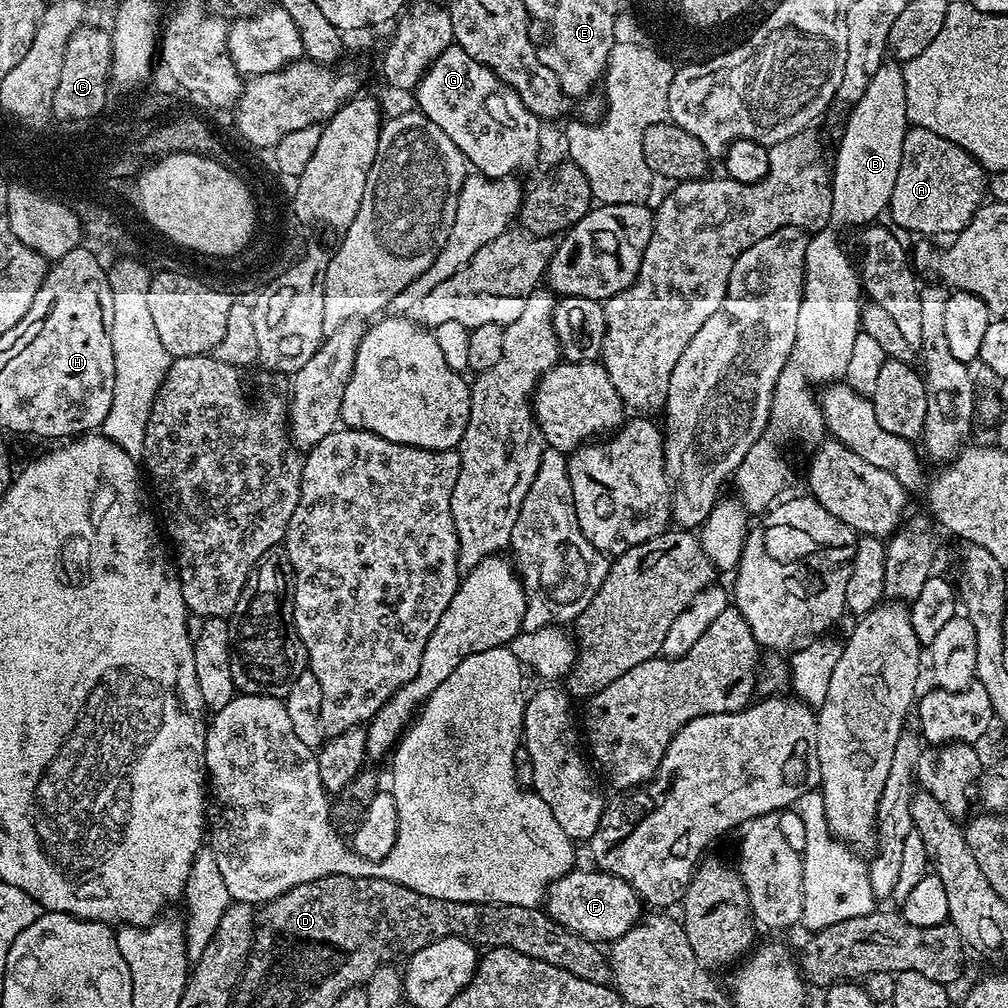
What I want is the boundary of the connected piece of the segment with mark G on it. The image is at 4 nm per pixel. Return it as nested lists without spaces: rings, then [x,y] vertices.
[[[455,46],[442,50],[416,85],[415,96],[418,111],[448,135],[479,175],[506,180],[537,163],[541,117],[535,116],[502,78],[470,58],[466,50]]]

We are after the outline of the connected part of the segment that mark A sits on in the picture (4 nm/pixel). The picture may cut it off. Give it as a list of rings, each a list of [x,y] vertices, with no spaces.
[[[909,127],[902,142],[902,166],[898,170],[898,182],[894,182],[892,201],[887,206],[887,211],[892,212],[891,223],[897,229],[905,228],[906,231],[917,232],[920,236],[952,238],[967,226],[970,218],[974,218],[974,214],[985,200],[986,170],[969,152],[962,150],[962,146],[942,138],[942,134],[934,134],[925,128]]]

